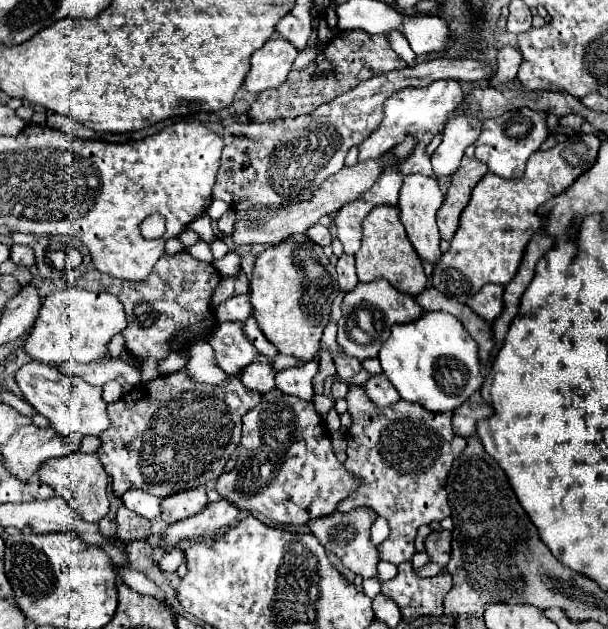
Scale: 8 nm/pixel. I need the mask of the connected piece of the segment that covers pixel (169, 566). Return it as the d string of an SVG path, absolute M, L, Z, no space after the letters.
M177 548L167 551L158 562L158 566L162 571L174 573L178 567L185 561L185 554Z

